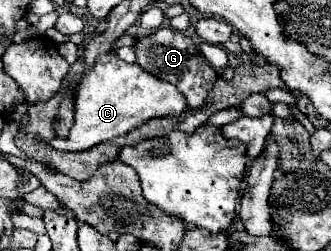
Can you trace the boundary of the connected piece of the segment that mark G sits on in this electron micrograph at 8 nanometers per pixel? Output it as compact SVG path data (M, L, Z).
M162 27L156 33L138 39L134 49L136 49L138 65L144 71L148 71L148 73L152 73L152 75L156 75L160 79L166 79L172 85L176 85L186 95L188 107L198 109L198 107L204 105L204 101L208 97L208 91L212 89L212 83L216 81L218 75L210 67L210 63L204 59L200 49L192 43L190 37L186 37L180 31L174 31L172 27Z

